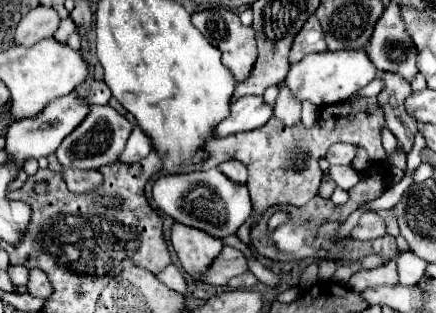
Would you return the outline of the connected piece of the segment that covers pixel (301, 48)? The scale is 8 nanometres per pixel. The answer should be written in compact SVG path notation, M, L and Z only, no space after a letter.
M311 16L303 24L301 32L295 36L289 60L299 62L303 56L307 56L311 52L325 52L325 50L327 50L327 46L325 46L325 38L323 38L323 28L321 28L317 16Z

